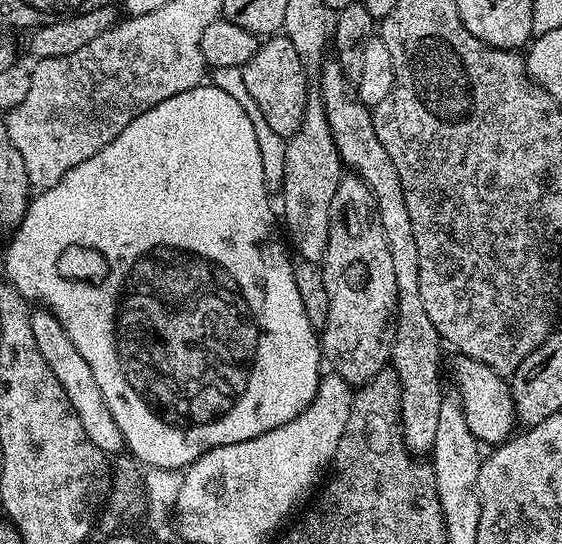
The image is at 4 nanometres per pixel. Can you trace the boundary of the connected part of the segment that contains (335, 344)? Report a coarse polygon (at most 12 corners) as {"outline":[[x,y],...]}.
{"outline":[[342,175],[319,347],[364,386],[386,371],[395,266],[373,193]]}

